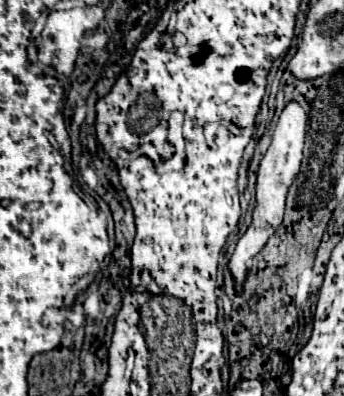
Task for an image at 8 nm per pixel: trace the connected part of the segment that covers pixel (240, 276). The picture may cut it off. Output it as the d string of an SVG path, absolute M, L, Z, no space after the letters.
M295 101L289 103L279 121L277 127L273 131L273 141L265 153L265 157L261 159L259 165L259 175L257 175L257 205L253 211L253 221L251 227L245 231L245 235L239 239L235 253L229 261L229 271L233 275L233 283L235 283L235 291L241 293L243 291L243 283L247 279L249 267L247 261L251 261L269 241L269 237L279 229L281 221L283 221L283 213L285 213L285 197L287 197L287 189L293 183L293 179L299 173L301 167L301 159L303 159L303 141L305 141L305 127L307 127L307 113L303 111L301 105L297 105Z

